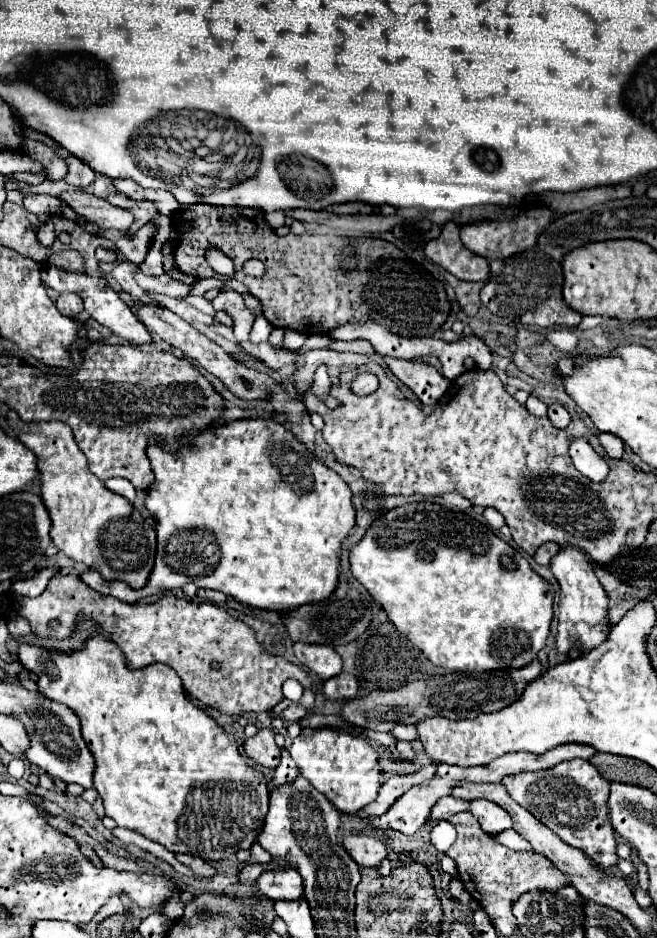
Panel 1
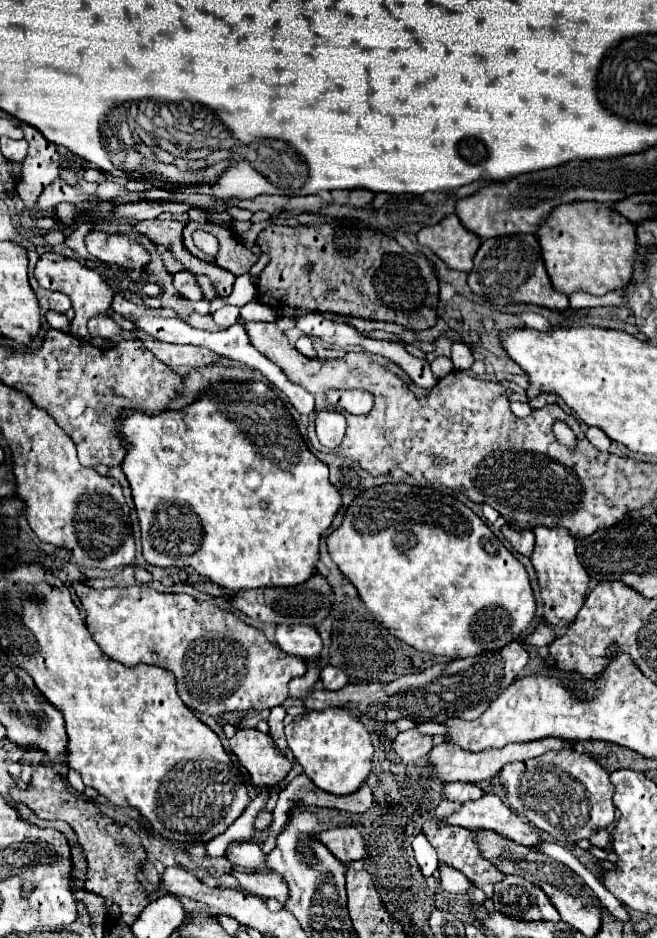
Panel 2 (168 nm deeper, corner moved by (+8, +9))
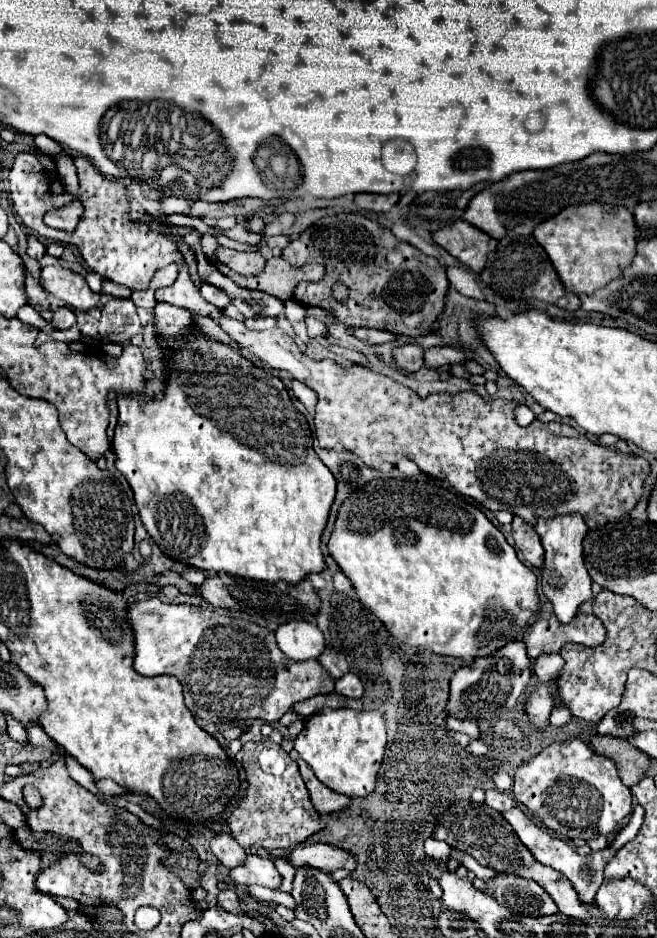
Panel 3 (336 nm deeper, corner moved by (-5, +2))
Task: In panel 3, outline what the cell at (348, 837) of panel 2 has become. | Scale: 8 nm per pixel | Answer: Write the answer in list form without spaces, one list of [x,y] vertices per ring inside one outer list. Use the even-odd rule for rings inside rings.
[[[331,844],[299,846],[293,852],[289,852],[287,858],[293,862],[293,866],[307,864],[307,866],[315,866],[315,868],[321,868],[327,872],[335,872],[337,868],[347,868],[353,872],[359,864],[355,854],[351,854],[343,848],[331,846]]]

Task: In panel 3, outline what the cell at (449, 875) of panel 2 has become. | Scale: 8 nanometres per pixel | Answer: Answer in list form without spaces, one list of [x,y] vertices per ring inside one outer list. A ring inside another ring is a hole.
[[[499,874],[495,882],[475,880],[475,888],[493,896],[501,906],[507,906],[517,916],[549,916],[557,914],[557,906],[551,896],[527,878],[519,878],[513,874]]]

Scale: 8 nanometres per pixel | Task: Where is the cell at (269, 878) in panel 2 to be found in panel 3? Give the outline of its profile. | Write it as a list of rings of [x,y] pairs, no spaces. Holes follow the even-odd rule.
[[[249,856],[247,862],[235,870],[231,870],[231,878],[235,884],[249,886],[249,884],[259,884],[265,888],[281,888],[281,874],[273,866],[269,858],[259,858],[259,856]]]

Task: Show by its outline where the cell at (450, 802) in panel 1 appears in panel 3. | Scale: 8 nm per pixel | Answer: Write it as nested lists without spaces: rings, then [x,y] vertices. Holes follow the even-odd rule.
[[[485,790],[485,804],[489,808],[495,808],[497,812],[505,812],[509,808],[515,806],[515,802],[505,794],[505,792],[499,792],[499,790]]]

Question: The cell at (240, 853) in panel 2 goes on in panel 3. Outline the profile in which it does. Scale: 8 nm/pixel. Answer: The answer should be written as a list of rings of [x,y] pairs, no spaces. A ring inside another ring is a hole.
[[[217,834],[211,840],[211,850],[217,856],[217,860],[229,870],[241,866],[249,856],[249,852],[243,846],[239,846],[239,842],[229,834]]]

